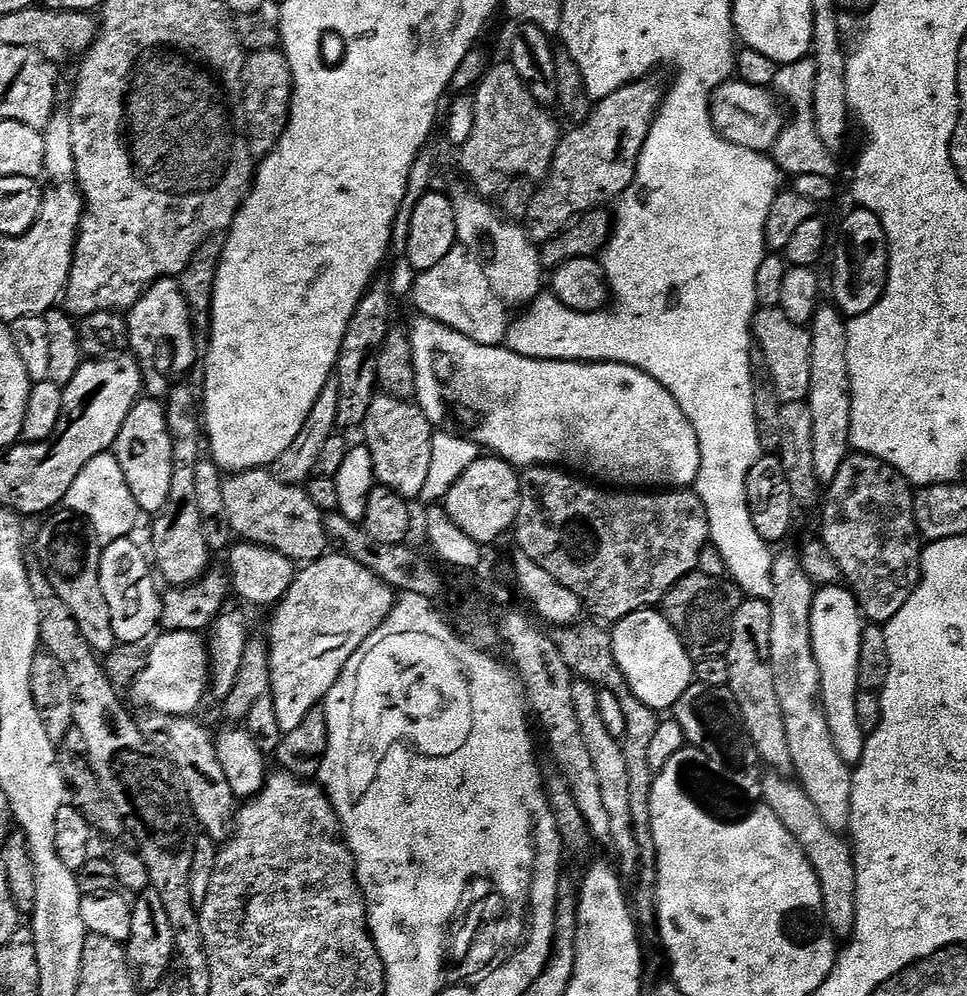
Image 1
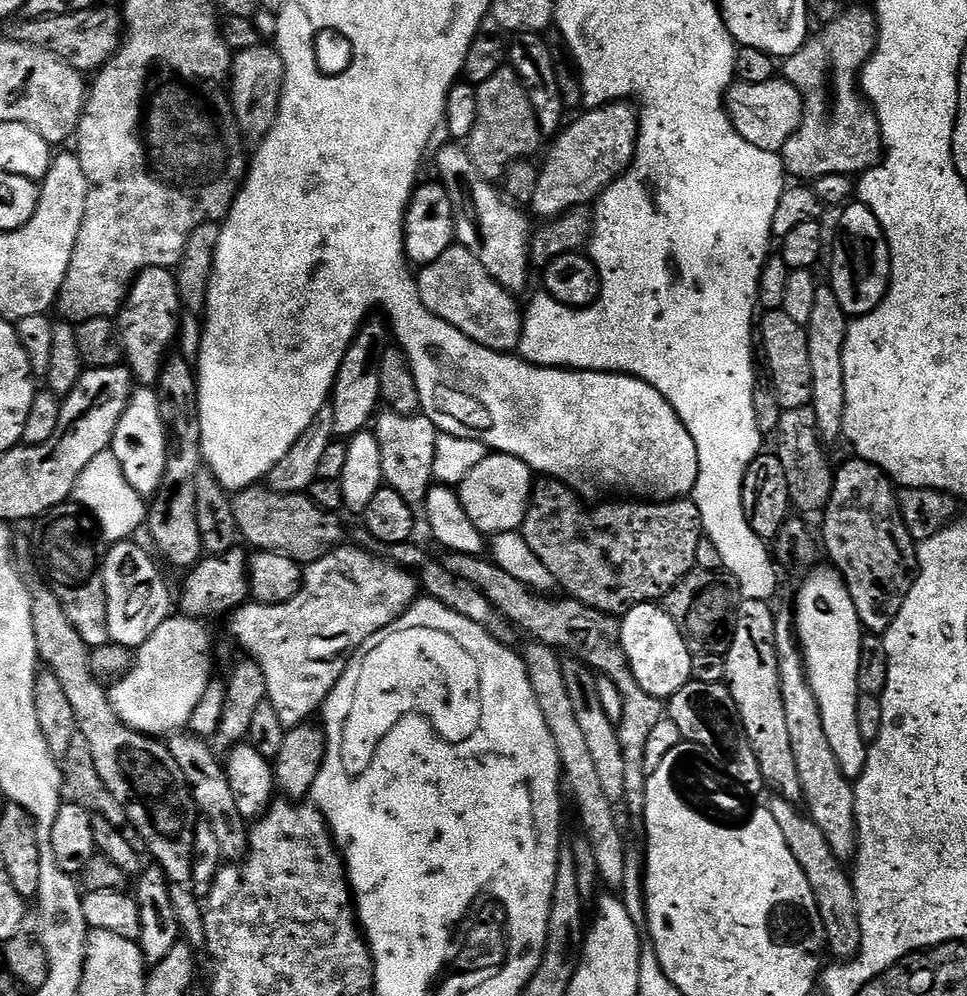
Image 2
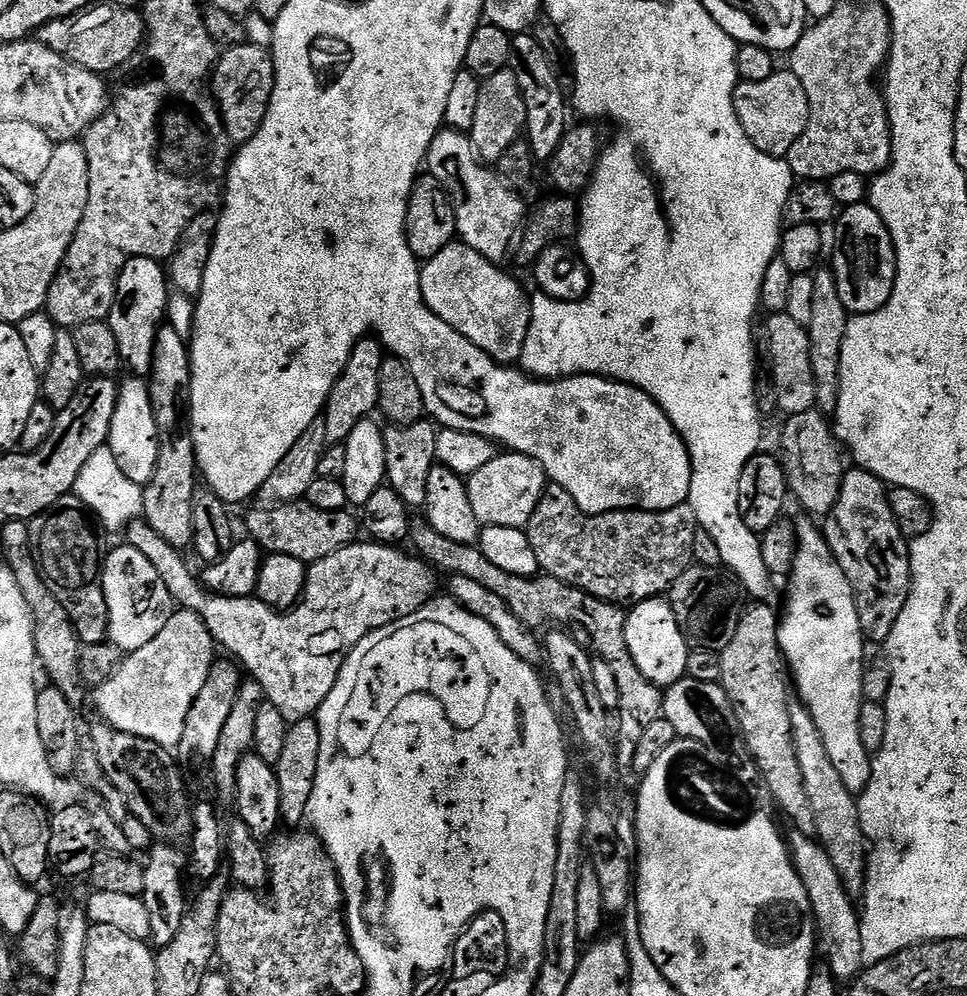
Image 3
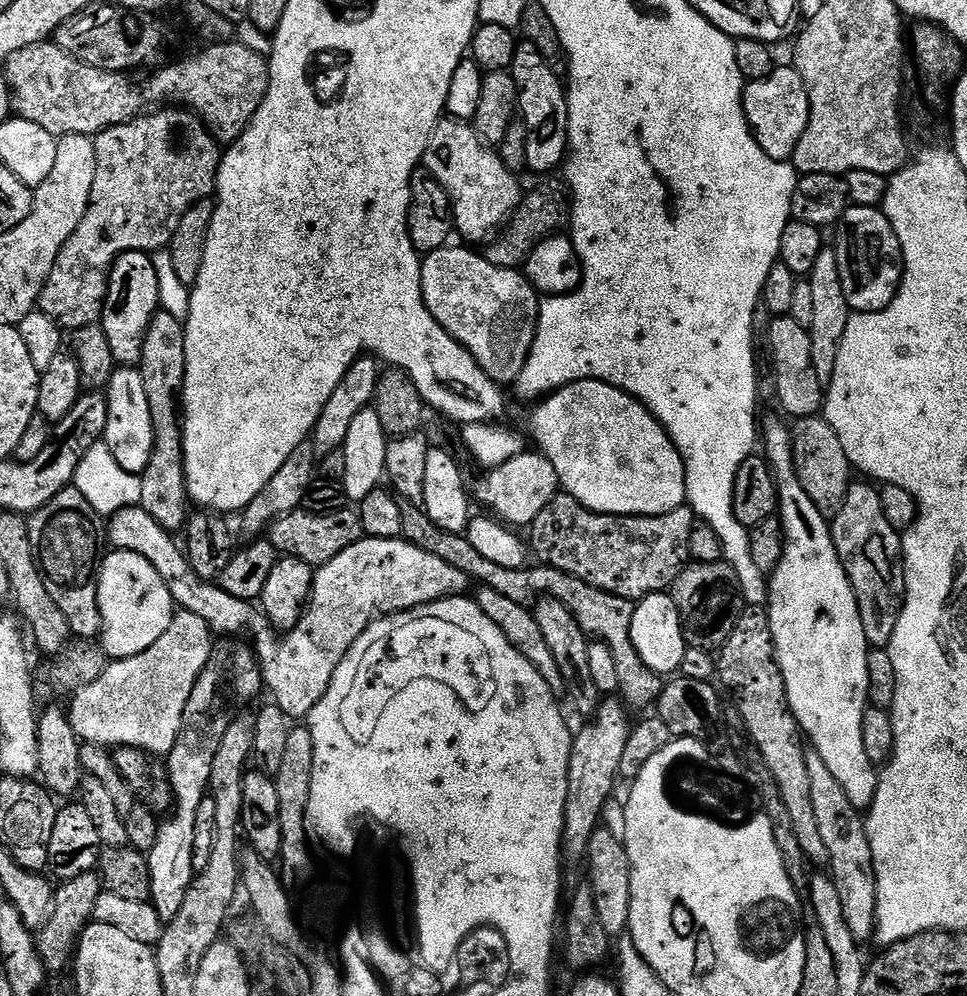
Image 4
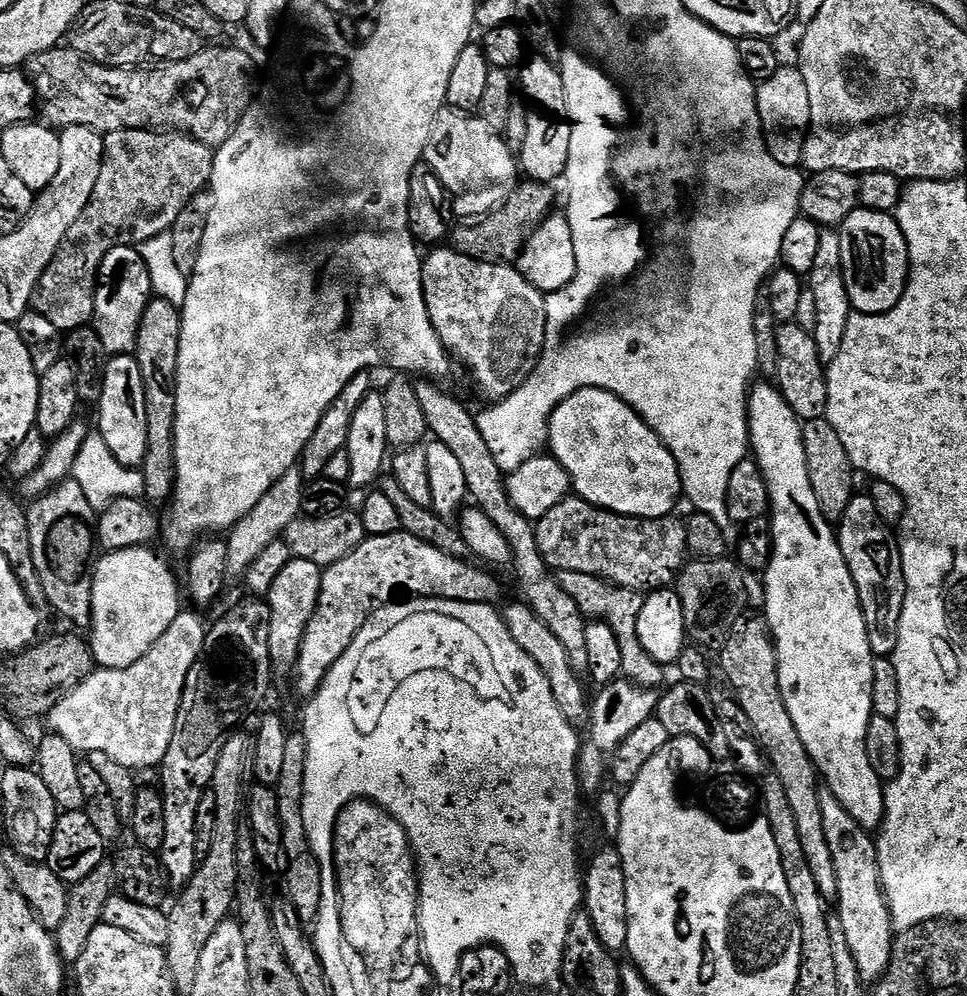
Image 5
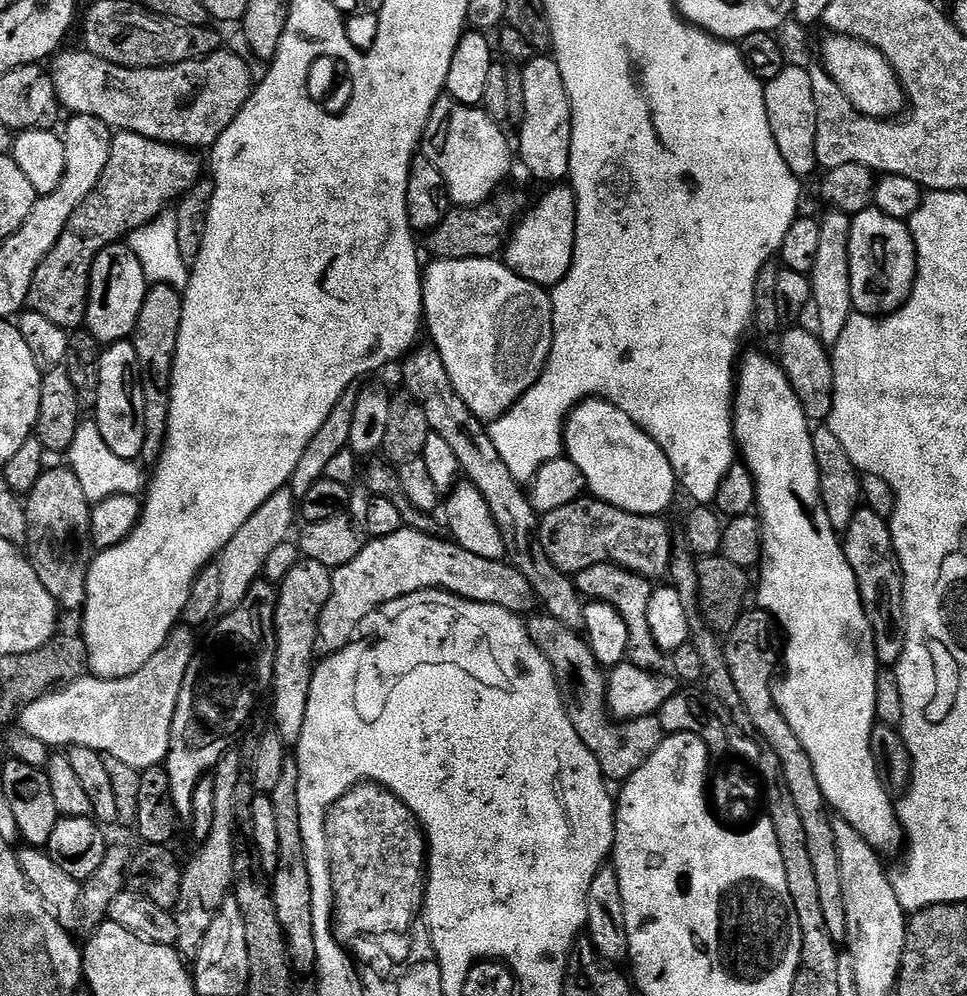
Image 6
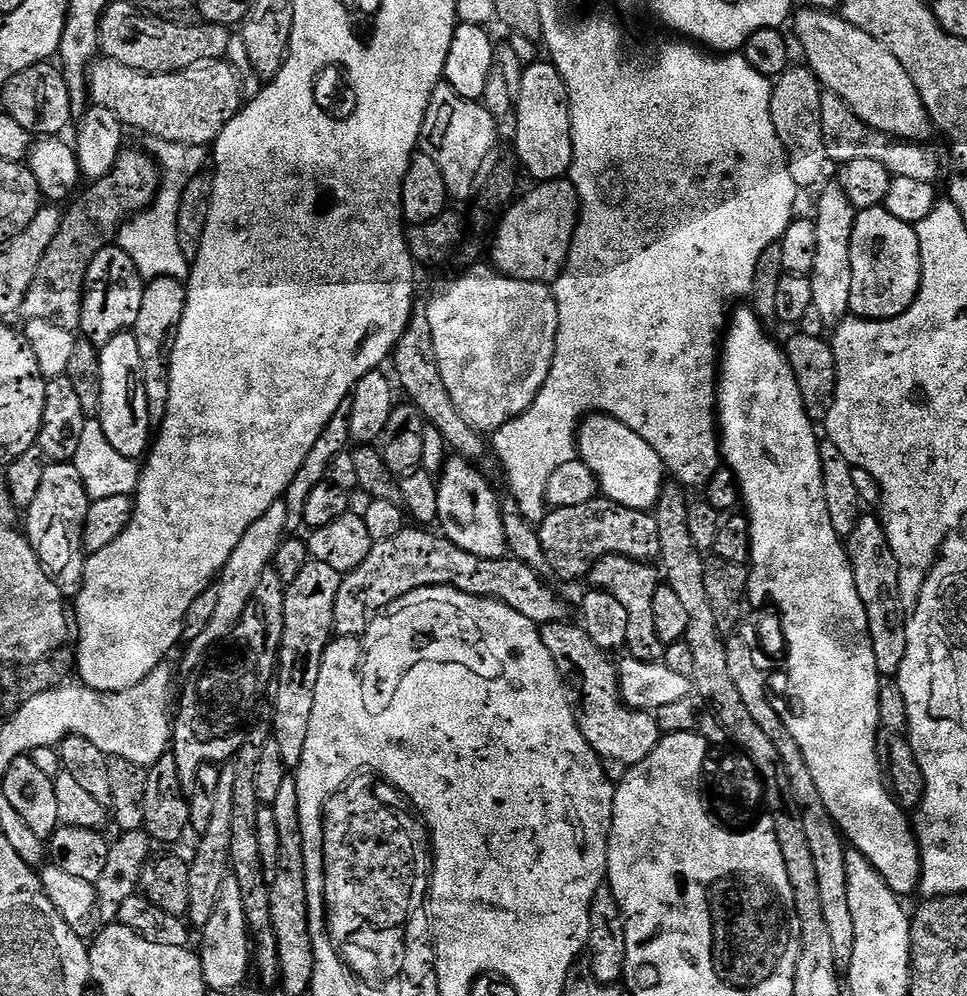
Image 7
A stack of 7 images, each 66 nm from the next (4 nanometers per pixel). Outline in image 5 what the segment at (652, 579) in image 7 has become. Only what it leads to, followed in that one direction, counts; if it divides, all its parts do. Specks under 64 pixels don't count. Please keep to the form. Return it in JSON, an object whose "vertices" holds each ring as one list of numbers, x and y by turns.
{"vertices":[[578,570,556,572,554,577,562,586,562,590,566,590,566,594,570,594,570,598,574,598,574,602,578,602,585,617,604,620,606,626,610,626,610,630,614,630,614,634,618,638,618,650,622,650,623,675,644,688,659,689,660,683,664,680,665,665,650,658,650,654,646,654,642,642,638,642,638,614,642,614,644,596,632,588,612,584,594,574,578,574]]}

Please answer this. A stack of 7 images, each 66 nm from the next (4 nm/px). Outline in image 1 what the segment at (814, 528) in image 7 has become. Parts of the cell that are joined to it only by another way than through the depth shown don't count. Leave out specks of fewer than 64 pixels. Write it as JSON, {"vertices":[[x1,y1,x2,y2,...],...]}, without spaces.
{"vertices":[[824,586,813,595,810,630,814,658,818,662,822,678,820,699,824,702,824,713,828,719,830,734,834,738,834,746,838,746,838,754,842,754,842,758,850,766,855,766,862,758,866,739,862,726,858,726,858,713,854,710,856,694,860,691,858,650,862,650,865,623,858,602,847,587]]}

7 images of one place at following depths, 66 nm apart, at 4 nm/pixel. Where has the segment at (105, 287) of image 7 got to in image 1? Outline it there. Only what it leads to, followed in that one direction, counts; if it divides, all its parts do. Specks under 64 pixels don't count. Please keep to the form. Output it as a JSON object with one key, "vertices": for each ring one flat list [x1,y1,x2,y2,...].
{"vertices":[[176,278,156,280,126,313,128,348,142,370,144,392,152,398,167,397,172,385,181,383,196,364,196,336,192,315]]}

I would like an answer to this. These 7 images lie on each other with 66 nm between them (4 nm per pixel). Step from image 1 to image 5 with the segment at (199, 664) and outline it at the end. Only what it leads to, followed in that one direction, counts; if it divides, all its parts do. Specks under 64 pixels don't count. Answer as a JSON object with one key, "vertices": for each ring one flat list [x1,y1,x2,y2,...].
{"vertices":[[182,610,174,622,170,622,170,630,150,646,150,650,142,659,129,665,128,668,100,668,93,670,81,684,66,698,62,698,47,714,46,722,57,736,66,738,70,746,78,754,105,752,114,758,114,762,122,762,122,766,139,770,139,768,155,769,166,758,166,750,170,750,170,738,174,738,174,722,178,718,178,706,182,702,182,690,186,686,186,674,204,656,204,634,206,624,199,620,195,611]]}

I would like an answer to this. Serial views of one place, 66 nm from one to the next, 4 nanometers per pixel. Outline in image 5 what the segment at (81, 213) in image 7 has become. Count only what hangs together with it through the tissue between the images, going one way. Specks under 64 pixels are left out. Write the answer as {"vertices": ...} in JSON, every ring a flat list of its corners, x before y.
{"vertices":[[119,128,116,132,107,133,104,136,104,165,98,174,94,194,90,194,90,202,86,210,82,210,78,222,70,226,64,245,56,251,50,266,46,266,32,296,31,311,54,322,61,334,73,332,75,328,89,327,94,314,96,280,100,277,105,254,117,244,139,246,156,236,165,235,184,207,211,185,213,155,213,149,207,148,187,132]]}

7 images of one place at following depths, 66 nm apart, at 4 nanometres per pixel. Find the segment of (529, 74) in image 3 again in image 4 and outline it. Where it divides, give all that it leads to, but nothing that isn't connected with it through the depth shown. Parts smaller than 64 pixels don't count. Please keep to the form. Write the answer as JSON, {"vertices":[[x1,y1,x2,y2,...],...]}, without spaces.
{"vertices":[[527,42,517,43,510,71,516,83,518,112,526,130,526,165,536,172,552,172,565,163,568,147,568,94,563,79,556,77,553,65]]}

